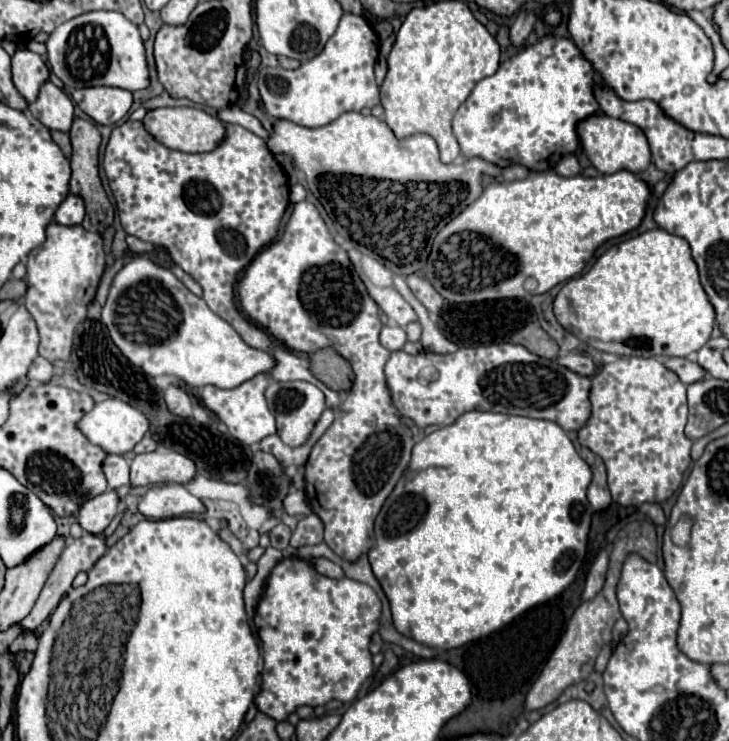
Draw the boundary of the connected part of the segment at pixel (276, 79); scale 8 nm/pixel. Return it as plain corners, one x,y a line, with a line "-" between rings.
344,13
336,33
324,51
302,63
296,71
282,67
262,67
258,73
258,89
266,113
274,119
288,119
304,127
322,127
332,123
344,111
362,111
380,103
380,89
374,81
374,65
378,57
378,35
360,15

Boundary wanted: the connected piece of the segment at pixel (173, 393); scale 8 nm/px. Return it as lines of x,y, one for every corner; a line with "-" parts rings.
170,385
164,393
166,397
166,405
168,405
168,411
172,415
178,415
178,417
192,417
192,403
190,403
190,397
186,395
184,389
176,387
176,385

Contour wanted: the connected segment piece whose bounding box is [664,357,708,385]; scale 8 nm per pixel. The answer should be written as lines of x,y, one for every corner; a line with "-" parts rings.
670,357
664,361
664,365
666,365
666,369
674,371
684,385
690,385
690,383
696,383
698,379
708,377
706,371
702,371
702,367
698,367
696,361
688,361
682,357

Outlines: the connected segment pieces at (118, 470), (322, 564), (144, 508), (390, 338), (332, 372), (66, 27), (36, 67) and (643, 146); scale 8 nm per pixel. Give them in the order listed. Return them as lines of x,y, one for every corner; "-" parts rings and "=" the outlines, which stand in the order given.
108,455
104,461
104,473
110,489
130,485
130,463
122,455
=
318,557
314,559
314,569
320,573
320,575
326,575
326,577
332,577
332,579
340,579
344,577
344,571
338,563
330,561
330,559
324,559
324,557
=
166,483
150,487
148,493
140,499
138,511
146,519
170,519
190,513
206,513
206,507
184,485
=
382,327
380,331
380,343
388,349
388,351
400,351
406,343
406,331
402,327
=
330,347
310,355
310,371
332,391
350,391
354,381
354,371
350,363
=
100,9
82,13
58,25
50,33
46,47
52,71
68,91
98,85
120,87
128,91
140,91
150,87
150,73
140,31
118,11
=
18,49
12,57
12,81
20,95
28,101
34,103
38,99
38,91
42,83
50,79
50,69
44,61
44,57
28,51
28,49
=
592,115
584,119
582,123
578,123
578,137
580,137
582,149
586,151
588,159
600,173
616,173
620,169
640,173
652,161
650,147
648,147
648,141
642,129
638,129
632,123
608,117
608,115

